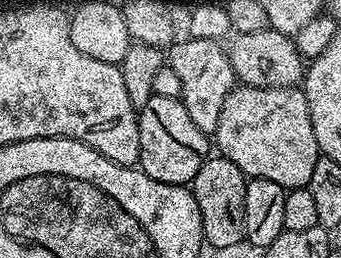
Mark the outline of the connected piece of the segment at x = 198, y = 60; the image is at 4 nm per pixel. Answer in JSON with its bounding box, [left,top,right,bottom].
[168,36,236,135]

